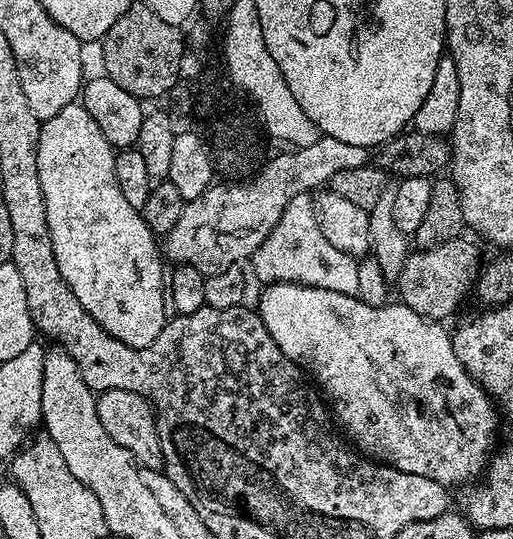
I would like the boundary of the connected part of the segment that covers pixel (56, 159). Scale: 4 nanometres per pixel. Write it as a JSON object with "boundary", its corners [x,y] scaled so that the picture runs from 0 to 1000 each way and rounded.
{"boundary":[[[154,187],[121,200],[121,208],[113,208],[113,215],[84,221],[70,280],[74,282],[74,334],[82,334],[82,364],[90,378],[90,416],[97,416],[97,445],[105,453],[105,482],[113,482],[113,505],[121,512],[121,519],[129,519],[129,527],[136,527],[136,542],[144,542],[144,549],[152,549],[152,564],[160,564],[160,571],[168,571],[168,579],[175,579],[175,586],[183,586],[183,594],[191,594],[195,607],[207,616],[214,616],[214,623],[238,631],[238,638],[253,638],[261,646],[285,646],[285,638],[298,635],[308,623],[308,616],[316,616],[324,596],[324,581],[320,583],[320,568],[324,575],[322,488],[316,484],[316,464],[308,455],[306,436],[298,434],[296,425],[285,416],[279,395],[253,386],[246,364],[238,364],[238,349],[230,349],[230,330],[222,327],[222,297],[228,280],[207,260],[207,252],[199,252],[191,230],[183,230],[175,208],[168,208],[168,200]]]}

